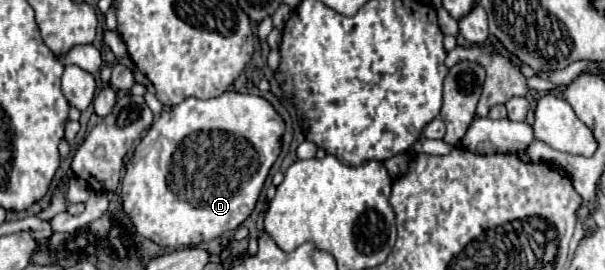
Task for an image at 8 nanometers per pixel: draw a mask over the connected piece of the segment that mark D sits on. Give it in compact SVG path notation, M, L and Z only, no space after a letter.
M225 92L217 98L209 98L209 100L199 100L199 98L185 98L185 102L171 106L171 108L163 108L161 116L151 124L151 128L145 132L145 136L141 138L139 146L135 148L133 158L127 164L127 172L123 178L123 210L125 214L133 220L137 232L161 246L171 246L171 248L181 248L181 246L197 246L201 242L209 242L225 232L235 230L255 208L257 198L261 194L261 188L265 184L265 178L271 170L271 166L275 164L277 156L281 154L281 136L285 132L285 122L279 116L279 112L273 108L273 104L261 96L255 94L241 94L241 92Z

